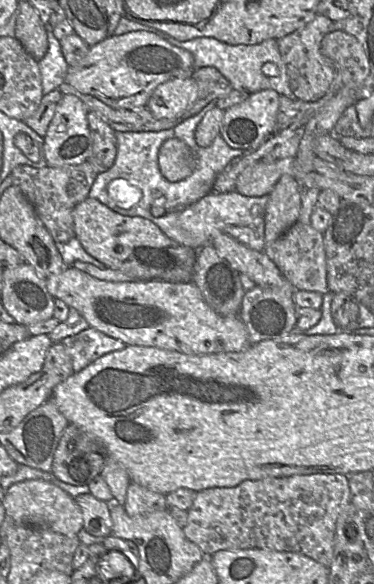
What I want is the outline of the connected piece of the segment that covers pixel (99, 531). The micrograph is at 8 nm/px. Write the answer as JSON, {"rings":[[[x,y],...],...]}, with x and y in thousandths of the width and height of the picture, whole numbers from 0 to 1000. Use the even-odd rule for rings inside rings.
{"rings":[[[241,844],[206,849],[201,858],[219,875],[222,906],[230,911],[270,921],[299,913],[302,894],[294,868],[281,858],[254,853]]]}

